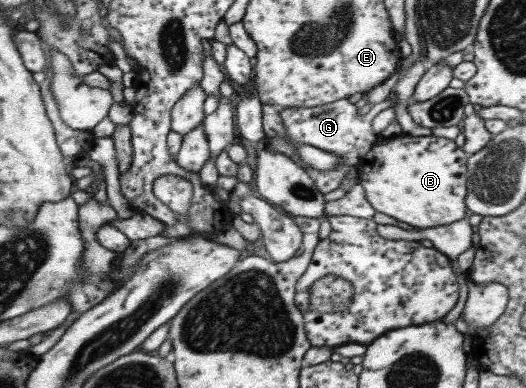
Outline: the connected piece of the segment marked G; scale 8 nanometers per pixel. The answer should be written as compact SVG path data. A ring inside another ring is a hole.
M392 96L386 97L383 101L373 105L370 111L362 116L362 118L356 118L354 114L354 106L348 104L347 99L340 99L336 102L332 102L328 105L313 108L297 108L292 107L284 109L281 112L285 127L287 128L287 136L285 138L278 138L277 136L266 136L267 141L271 144L271 147L276 152L286 153L289 157L292 157L298 164L302 165L316 181L320 192L328 194L332 190L336 190L339 187L340 180L348 172L348 168L352 165L356 165L359 159L368 152L372 142L374 142L374 134L372 134L372 126L370 126L370 120L374 118L382 110L386 110L389 107L393 107L395 100ZM298 143L309 144L316 148L324 149L328 152L336 153L339 156L339 164L337 164L337 170L316 170L313 166L308 166L297 153L296 145Z

